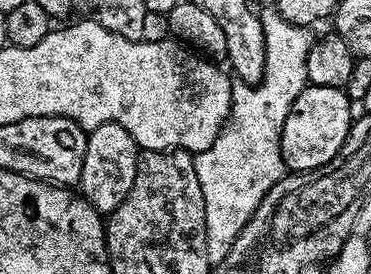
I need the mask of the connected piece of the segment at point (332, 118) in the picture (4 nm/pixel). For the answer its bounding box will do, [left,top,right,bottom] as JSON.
[280,85,352,173]

